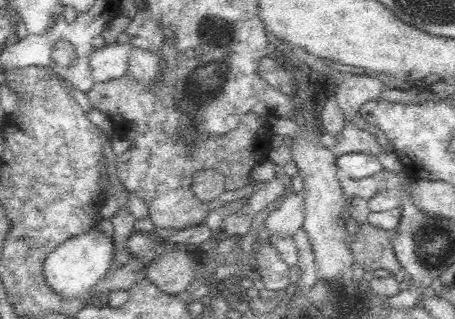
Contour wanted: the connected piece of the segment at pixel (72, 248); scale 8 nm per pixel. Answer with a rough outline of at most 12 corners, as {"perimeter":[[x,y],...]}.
{"perimeter":[[98,226],[56,246],[43,275],[54,292],[88,296],[107,277],[113,239]]}

